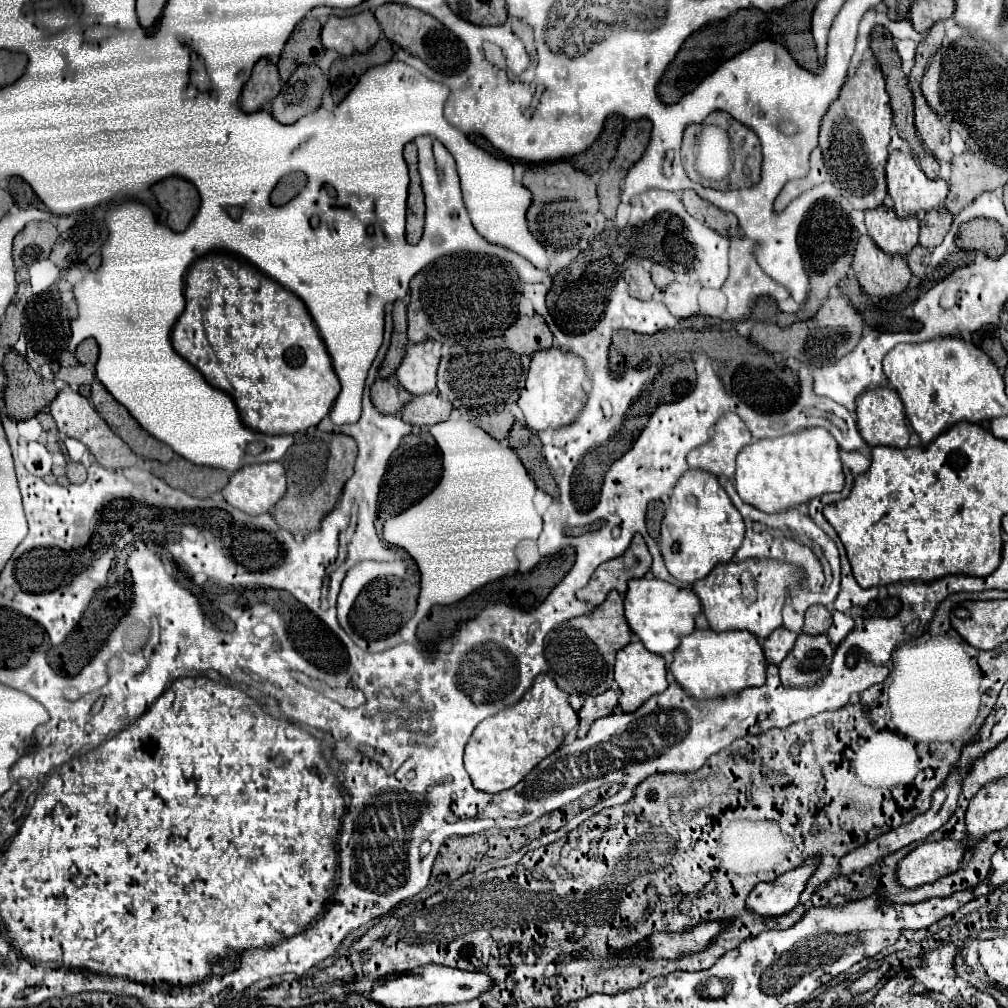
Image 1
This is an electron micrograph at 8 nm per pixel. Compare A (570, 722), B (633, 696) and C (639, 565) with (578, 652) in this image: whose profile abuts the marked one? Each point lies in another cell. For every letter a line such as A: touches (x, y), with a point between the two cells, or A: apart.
A: touches (557, 683)
B: touches (615, 660)
C: touches (607, 595)

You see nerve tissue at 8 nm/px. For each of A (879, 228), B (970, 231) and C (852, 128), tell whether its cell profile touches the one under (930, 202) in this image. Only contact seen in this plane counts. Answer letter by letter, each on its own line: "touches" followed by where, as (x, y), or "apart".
A: touches (902, 216)
B: apart
C: touches (885, 175)

